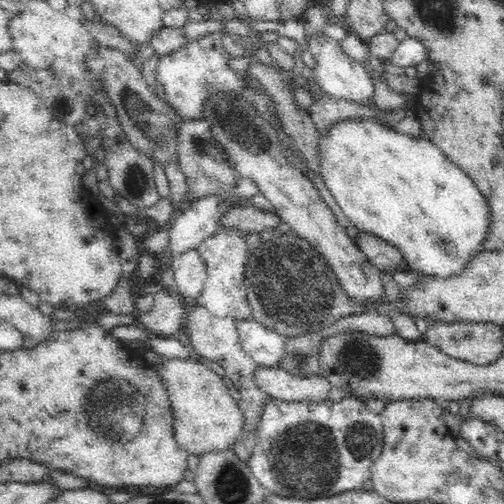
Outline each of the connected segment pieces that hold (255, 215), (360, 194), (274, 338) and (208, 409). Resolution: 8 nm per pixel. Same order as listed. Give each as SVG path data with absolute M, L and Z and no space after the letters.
M250 204L230 208L222 218L220 218L219 228L230 226L238 228L241 232L265 234L267 231L278 228L281 218L272 212L260 210Z
M354 119L328 126L325 133L319 134L317 147L322 180L352 226L394 245L415 274L442 280L454 278L464 274L470 262L484 251L492 224L488 200L470 177L430 141L398 134L372 119Z
M236 319L236 330L242 348L259 367L276 367L284 358L285 336L272 332L253 319Z
M196 358L164 359L159 364L151 364L164 377L168 385L170 406L175 416L174 436L178 446L198 457L212 451L226 451L234 448L244 438L244 420L240 405L230 395L222 377L208 370Z

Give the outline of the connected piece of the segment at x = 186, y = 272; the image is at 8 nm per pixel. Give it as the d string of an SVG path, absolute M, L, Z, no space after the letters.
M190 249L171 258L172 274L179 295L189 302L196 300L208 279L204 257L197 249Z

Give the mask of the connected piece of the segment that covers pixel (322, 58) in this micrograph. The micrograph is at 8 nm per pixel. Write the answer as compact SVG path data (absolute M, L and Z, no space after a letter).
M314 34L310 38L310 52L318 60L318 68L314 70L316 82L325 94L338 101L346 100L354 105L369 106L365 103L370 103L370 100L373 100L374 84L367 66L346 57L336 40L324 40L324 38L318 38L318 34Z

